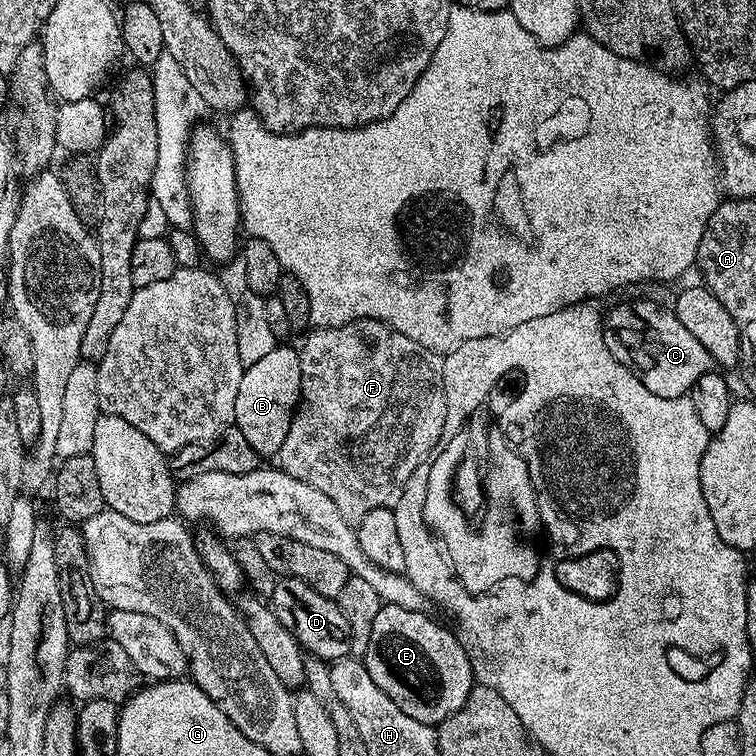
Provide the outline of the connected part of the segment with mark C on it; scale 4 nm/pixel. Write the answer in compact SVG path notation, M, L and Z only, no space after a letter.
M632 300L629 304L614 305L604 316L604 337L606 350L610 350L616 360L623 360L624 365L640 379L640 384L651 392L659 393L660 388L691 390L702 374L714 368L710 354L706 354L704 347L694 339L694 334L690 334L690 330L678 322L675 311L671 307L663 308L652 300Z

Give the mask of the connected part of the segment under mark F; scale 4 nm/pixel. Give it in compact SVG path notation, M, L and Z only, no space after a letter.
M355 320L337 328L315 328L307 333L304 345L299 345L300 365L302 378L300 379L300 402L292 413L290 430L286 434L286 442L282 442L278 453L279 467L286 474L322 490L334 506L346 518L349 524L359 524L370 510L379 508L395 509L397 502L402 498L402 490L406 490L406 482L418 470L418 466L434 450L438 438L442 438L442 430L446 426L446 394L444 393L444 356L434 350L426 350L422 342L414 342L414 338L406 338L406 334L398 334L398 330L389 328L381 320Z

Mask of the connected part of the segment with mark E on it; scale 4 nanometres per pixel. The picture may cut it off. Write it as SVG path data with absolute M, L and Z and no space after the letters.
M381 603L378 615L374 617L374 626L370 626L370 642L362 653L370 678L378 682L378 690L389 696L394 706L402 710L402 714L410 714L410 718L423 724L439 726L446 718L450 718L450 714L462 710L474 687L473 657L462 643L461 637L449 628L439 624L428 612L406 610L403 606Z

